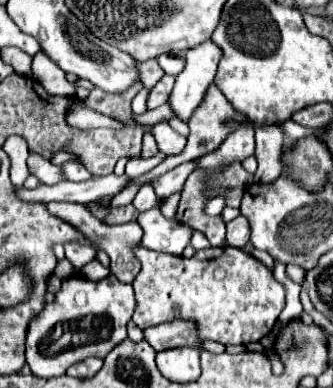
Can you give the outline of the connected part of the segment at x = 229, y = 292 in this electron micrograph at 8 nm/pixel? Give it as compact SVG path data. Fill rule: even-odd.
M136 247L136 257L142 263L142 271L136 275L134 291L136 291L136 301L138 307L134 311L132 321L140 327L152 327L160 325L166 321L192 321L198 327L198 339L206 341L218 341L222 345L248 345L254 341L260 341L264 335L268 335L282 313L286 305L286 289L282 283L278 283L272 275L272 271L248 255L242 249L234 247L220 247L220 249L204 249L194 253L194 257L184 259L184 257L174 257L174 255L164 255L164 253L154 253L144 247Z

